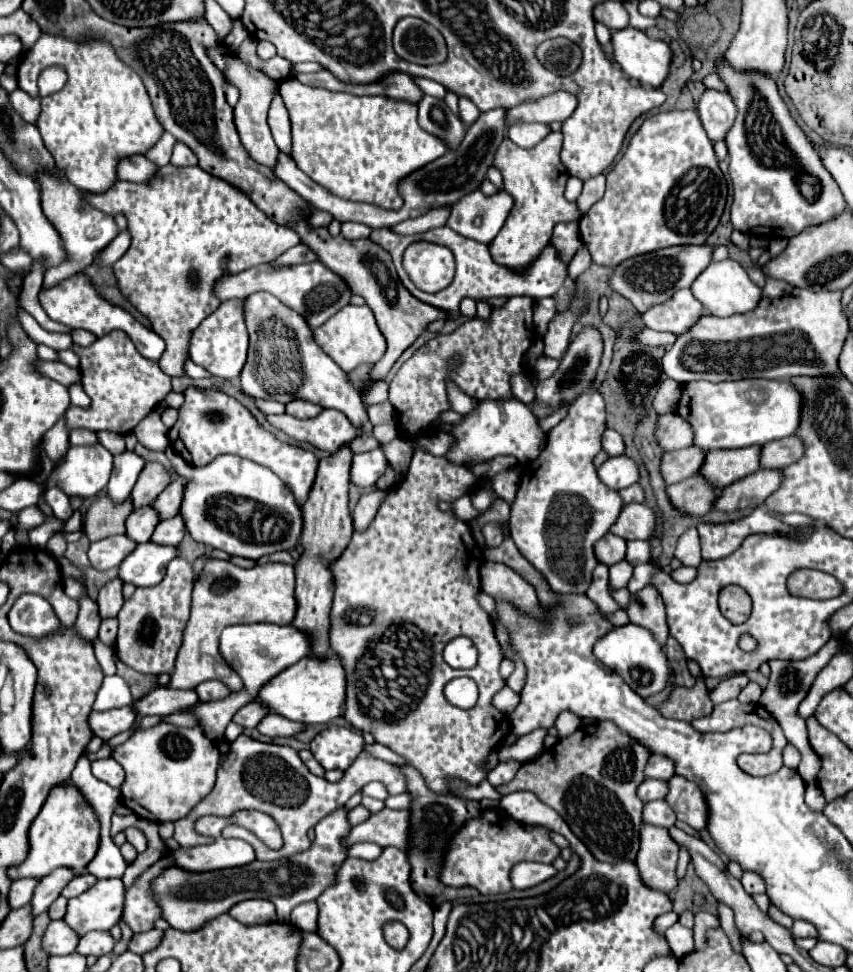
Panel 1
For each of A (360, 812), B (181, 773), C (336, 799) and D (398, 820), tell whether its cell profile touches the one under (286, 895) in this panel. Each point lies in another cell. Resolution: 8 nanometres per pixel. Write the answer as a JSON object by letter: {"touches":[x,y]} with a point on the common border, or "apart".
{"A":{"touches":[348,819]},"B":"apart","C":{"touches":[284,856]},"D":{"touches":[347,837]}}

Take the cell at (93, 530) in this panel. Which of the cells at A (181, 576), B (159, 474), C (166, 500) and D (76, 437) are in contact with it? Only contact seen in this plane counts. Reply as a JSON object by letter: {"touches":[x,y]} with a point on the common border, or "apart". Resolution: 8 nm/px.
{"A":"apart","B":{"touches":[132,502]},"C":"apart","D":"apart"}

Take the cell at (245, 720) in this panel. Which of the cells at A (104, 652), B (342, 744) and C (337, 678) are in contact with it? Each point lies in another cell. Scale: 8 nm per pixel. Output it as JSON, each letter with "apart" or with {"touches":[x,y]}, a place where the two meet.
{"A":"apart","B":"apart","C":{"touches":[266,703]}}

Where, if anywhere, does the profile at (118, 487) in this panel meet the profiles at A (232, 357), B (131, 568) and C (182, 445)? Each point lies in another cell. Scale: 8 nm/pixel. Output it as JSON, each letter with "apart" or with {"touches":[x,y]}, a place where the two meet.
{"A":"apart","B":"apart","C":"apart"}

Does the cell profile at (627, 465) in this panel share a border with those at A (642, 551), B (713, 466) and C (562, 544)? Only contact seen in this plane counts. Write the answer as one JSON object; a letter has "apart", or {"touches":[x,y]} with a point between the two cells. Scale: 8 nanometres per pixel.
{"A":"apart","B":"apart","C":{"touches":[604,482]}}

